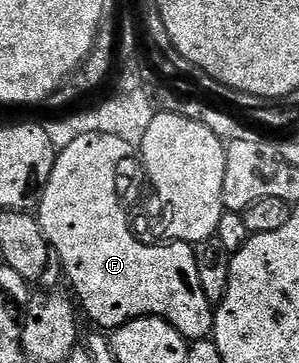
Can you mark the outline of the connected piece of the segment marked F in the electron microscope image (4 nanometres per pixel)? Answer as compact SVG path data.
M85 134L69 143L66 149L54 157L52 174L36 205L38 225L42 228L57 263L58 260L62 263L62 268L74 287L73 295L81 311L90 315L94 326L102 330L113 330L138 316L159 316L168 321L181 336L186 337L187 341L205 340L214 331L215 309L204 294L204 286L200 286L200 273L196 271L193 247L177 242L145 244L134 237L131 222L122 220L118 196L114 196L116 170L120 161L135 151L134 146L113 134Z

